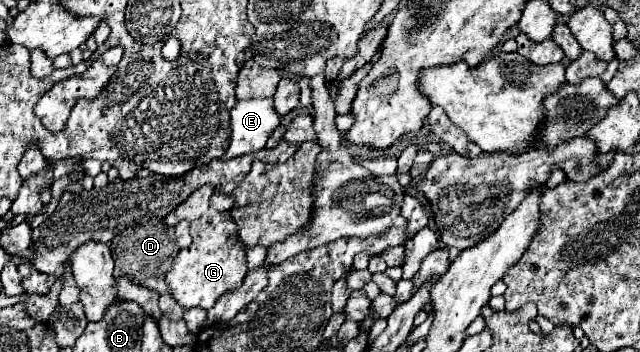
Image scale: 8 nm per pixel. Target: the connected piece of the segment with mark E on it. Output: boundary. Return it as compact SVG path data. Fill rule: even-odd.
M271 99L237 101L230 110L231 141L223 159L263 149L267 137L279 123L281 117L275 113Z

